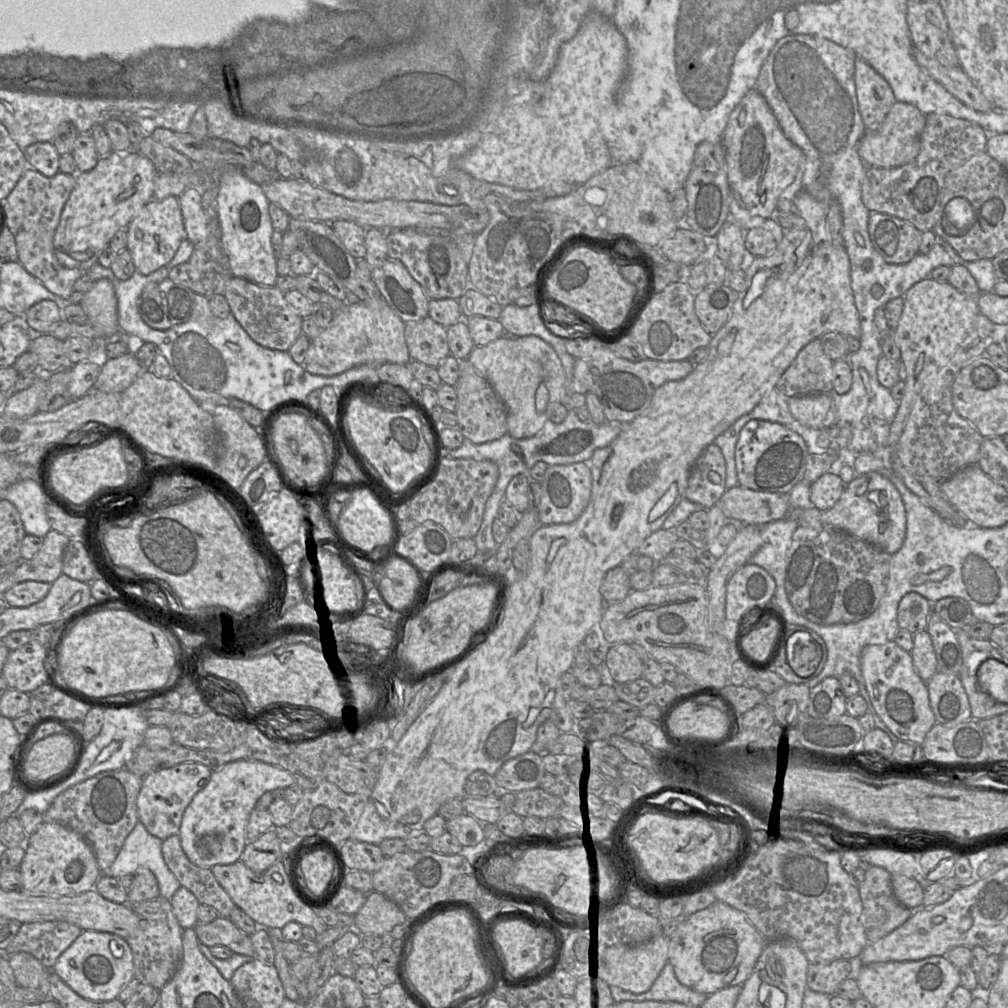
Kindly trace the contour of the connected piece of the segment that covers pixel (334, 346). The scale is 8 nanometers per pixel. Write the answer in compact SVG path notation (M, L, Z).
M383 298L344 304L336 312L333 323L310 341L302 364L309 373L333 376L365 363L407 364L411 361L404 336L406 323Z

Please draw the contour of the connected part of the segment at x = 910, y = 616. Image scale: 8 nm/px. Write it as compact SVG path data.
M909 592L902 597L897 609L897 621L900 629L912 634L925 630L932 612L932 604L916 592Z

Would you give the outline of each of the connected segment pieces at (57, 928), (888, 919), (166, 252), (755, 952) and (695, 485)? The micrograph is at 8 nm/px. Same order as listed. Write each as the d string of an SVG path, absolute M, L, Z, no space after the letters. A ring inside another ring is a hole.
M44 921L20 924L19 931L6 948L8 955L26 952L52 969L59 956L83 930L65 921Z
M869 867L858 890L863 906L863 926L869 943L883 938L913 914L913 910L895 898L891 874L882 867Z
M168 196L162 200L151 200L130 221L126 227L126 232L126 249L130 252L138 272L148 275L161 267L167 266L181 242L186 239L178 197Z
M718 900L688 917L681 917L677 929L668 938L668 963L673 966L677 980L705 995L742 985L766 944L766 939L742 911Z
M714 443L708 445L698 456L689 470L689 478L685 497L704 509L716 505L723 493L726 491L726 462L721 449Z

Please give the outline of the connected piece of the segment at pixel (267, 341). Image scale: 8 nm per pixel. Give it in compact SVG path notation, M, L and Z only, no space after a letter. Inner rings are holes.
M231 277L224 296L234 318L259 345L280 351L288 351L291 345L302 334L302 321L276 286L264 287L239 277Z

